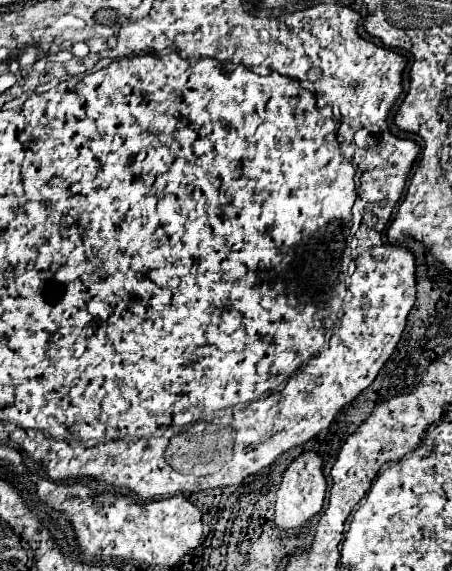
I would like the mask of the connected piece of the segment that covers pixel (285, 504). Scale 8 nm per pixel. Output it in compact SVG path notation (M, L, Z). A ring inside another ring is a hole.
M304 451L284 471L284 479L276 497L276 523L282 531L300 531L316 513L320 513L326 495L326 477L322 473L322 457L316 451Z

